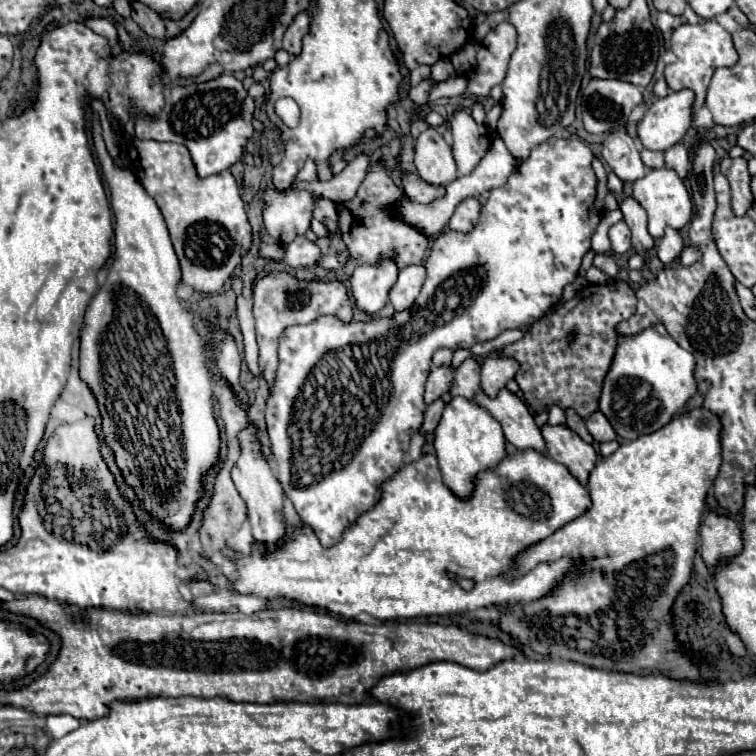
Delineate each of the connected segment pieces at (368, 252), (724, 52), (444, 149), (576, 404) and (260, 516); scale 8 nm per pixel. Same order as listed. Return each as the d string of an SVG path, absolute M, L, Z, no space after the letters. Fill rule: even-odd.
M376 162L360 184L356 198L346 204L338 204L338 232L346 242L350 256L358 264L374 264L380 254L394 256L398 260L398 268L404 268L404 264L420 264L424 260L428 238L396 214L396 204L402 198L404 192L390 178L388 170L384 168L384 162Z
M700 20L698 24L682 24L672 34L672 52L678 56L678 60L664 70L664 78L672 90L690 88L696 94L694 100L694 112L702 106L706 98L706 90L710 84L710 78L716 68L720 66L734 66L738 62L738 52L732 44L730 32L726 32L716 20Z
M432 126L416 138L414 164L420 178L430 184L448 184L458 176L452 146Z
M610 280L606 284L588 284L554 314L534 322L522 340L504 346L504 356L512 356L520 364L516 382L532 412L540 412L552 404L558 404L560 408L576 408L584 418L596 412L602 384L618 346L618 334L614 328L634 312L636 294L628 282ZM570 330L578 332L572 342L568 342Z
M250 420L246 428L238 432L240 436L240 458L232 468L232 480L248 506L248 516L252 522L252 536L266 546L276 546L284 540L286 534L286 520L282 514L282 486L270 470L266 456L262 454L262 444L258 438L258 426Z

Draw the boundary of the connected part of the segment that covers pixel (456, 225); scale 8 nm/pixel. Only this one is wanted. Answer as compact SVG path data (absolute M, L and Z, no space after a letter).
M466 198L456 206L456 212L452 214L448 226L458 232L470 232L478 222L480 210L482 210L482 206L480 206L478 198Z

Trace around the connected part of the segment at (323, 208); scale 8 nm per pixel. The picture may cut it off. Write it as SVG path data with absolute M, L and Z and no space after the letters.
M318 198L318 200L316 200L314 216L328 226L330 236L336 234L336 204L334 204L332 200L328 200L328 198Z

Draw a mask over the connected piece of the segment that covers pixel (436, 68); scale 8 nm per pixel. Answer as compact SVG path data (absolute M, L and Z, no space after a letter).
M440 60L440 64L434 64L434 66L432 66L432 72L430 72L428 80L436 86L436 84L440 84L442 80L446 80L452 72L454 72L452 62L450 62L450 60Z

